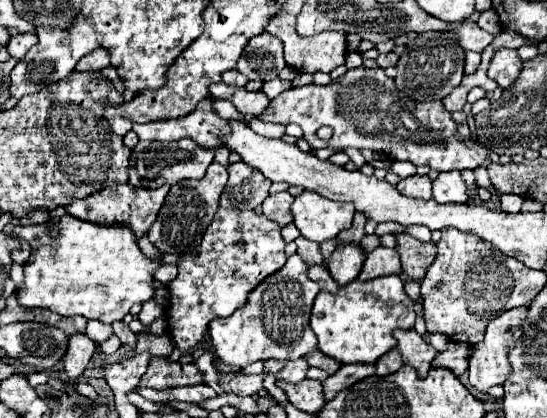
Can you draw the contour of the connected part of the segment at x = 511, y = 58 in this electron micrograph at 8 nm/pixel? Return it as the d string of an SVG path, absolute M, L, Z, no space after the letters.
M500 48L494 52L490 66L488 66L488 78L492 78L500 88L508 88L520 74L522 60L518 58L516 50Z

